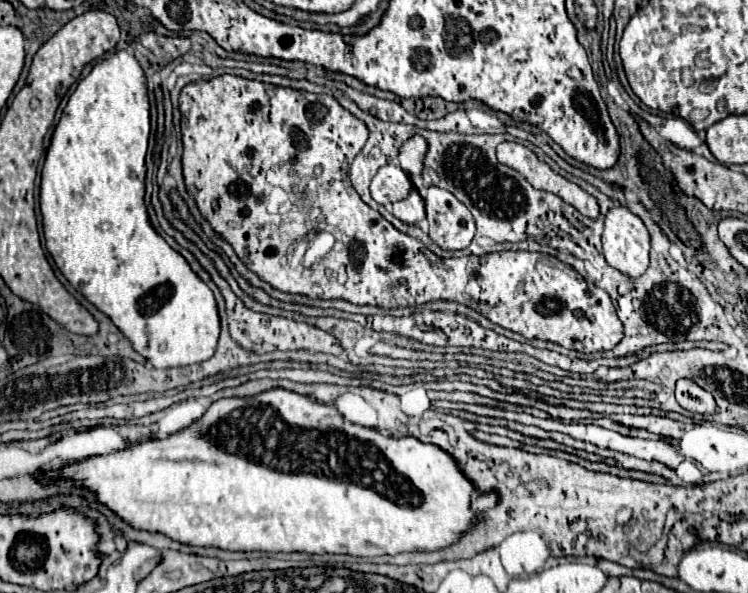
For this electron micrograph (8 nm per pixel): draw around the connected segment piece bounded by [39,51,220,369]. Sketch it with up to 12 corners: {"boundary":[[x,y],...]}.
{"boundary":[[130,51],[52,133],[60,273],[158,369],[210,359],[212,291],[150,225]]}

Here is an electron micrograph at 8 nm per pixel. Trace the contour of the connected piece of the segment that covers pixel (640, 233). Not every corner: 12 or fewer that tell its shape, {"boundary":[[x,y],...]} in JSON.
{"boundary":[[628,207],[608,211],[602,233],[610,267],[640,277],[650,235]]}

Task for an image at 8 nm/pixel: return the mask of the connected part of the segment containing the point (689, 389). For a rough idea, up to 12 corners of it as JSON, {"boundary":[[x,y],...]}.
{"boundary":[[690,379],[676,383],[676,399],[686,411],[716,413],[714,397]]}

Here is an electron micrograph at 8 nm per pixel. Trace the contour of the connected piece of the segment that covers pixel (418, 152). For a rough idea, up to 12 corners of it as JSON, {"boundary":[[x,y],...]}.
{"boundary":[[408,139],[398,155],[400,167],[412,177],[424,169],[426,141]]}

